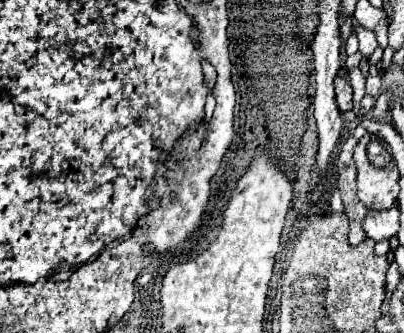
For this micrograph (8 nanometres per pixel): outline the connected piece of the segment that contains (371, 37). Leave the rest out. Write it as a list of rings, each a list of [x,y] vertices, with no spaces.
[[[361,26],[355,29],[355,33],[359,41],[358,51],[361,52],[363,56],[373,54],[373,50],[378,47],[376,34],[372,30],[363,28]]]

